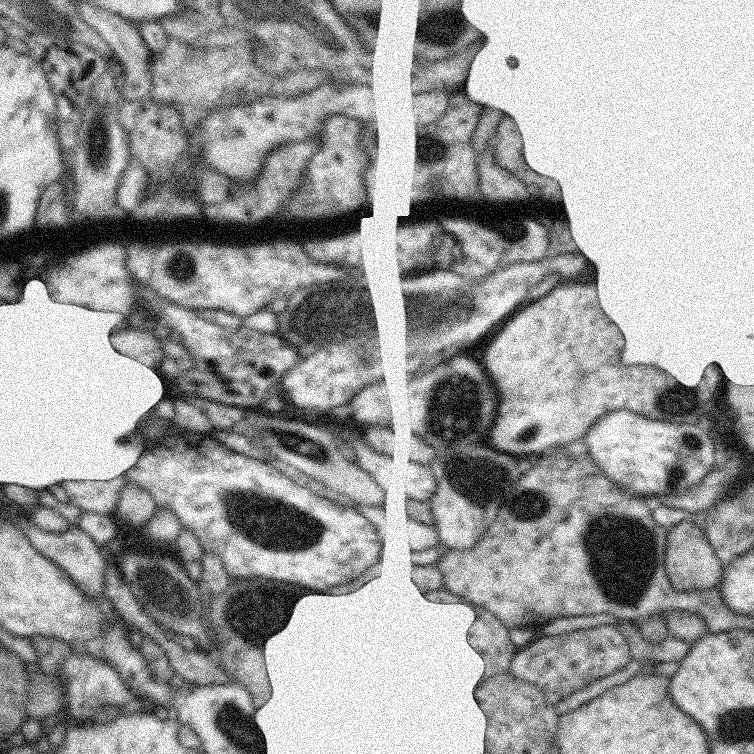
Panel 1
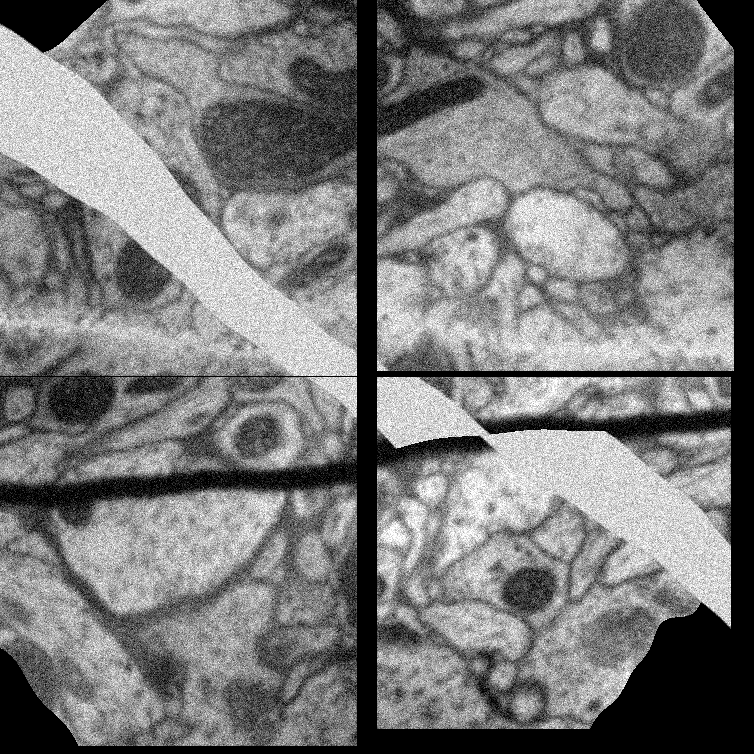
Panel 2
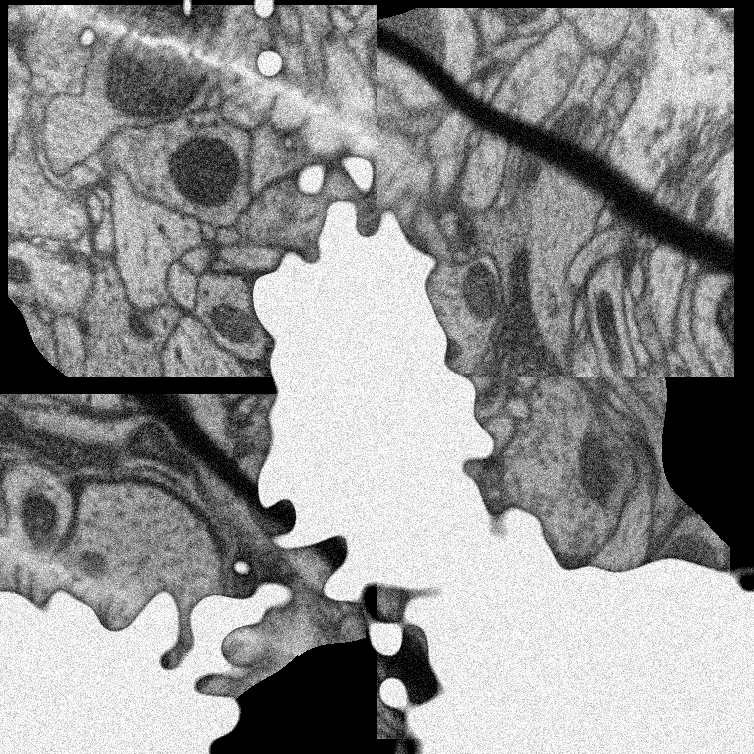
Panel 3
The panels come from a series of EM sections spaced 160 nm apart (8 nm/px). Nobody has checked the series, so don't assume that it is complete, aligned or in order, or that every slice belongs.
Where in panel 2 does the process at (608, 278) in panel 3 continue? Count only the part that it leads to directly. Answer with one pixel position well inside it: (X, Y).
(138, 364)

